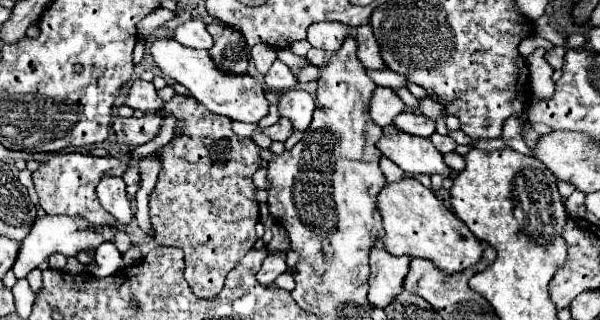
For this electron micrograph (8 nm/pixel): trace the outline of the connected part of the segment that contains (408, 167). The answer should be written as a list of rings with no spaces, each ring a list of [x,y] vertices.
[[[387,126],[377,142],[377,148],[405,174],[455,176],[455,172],[445,164],[443,154],[431,144],[429,138],[409,136],[405,132],[397,132],[393,126]]]

